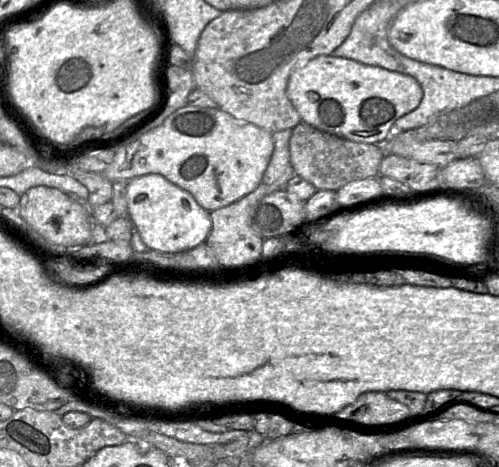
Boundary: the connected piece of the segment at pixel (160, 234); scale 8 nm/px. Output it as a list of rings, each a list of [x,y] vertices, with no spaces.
[[[159,174],[134,178],[128,185],[128,217],[143,243],[151,250],[178,253],[193,249],[206,241],[211,214],[186,190]]]

